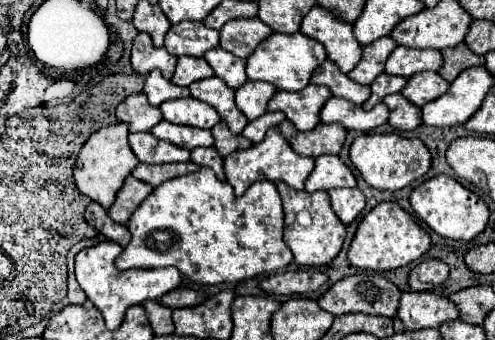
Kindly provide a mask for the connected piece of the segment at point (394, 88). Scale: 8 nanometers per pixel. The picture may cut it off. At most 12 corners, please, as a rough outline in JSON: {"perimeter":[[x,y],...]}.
{"perimeter":[[380,74],[372,84],[372,96],[362,104],[370,110],[384,96],[400,92],[406,78]]}

